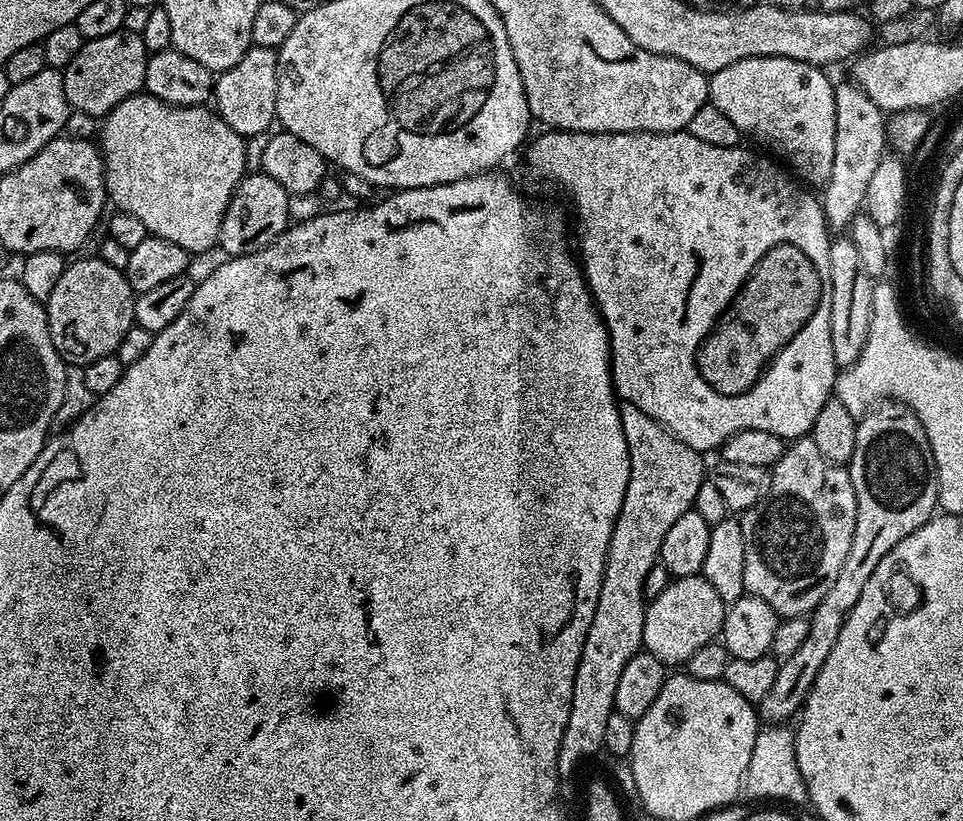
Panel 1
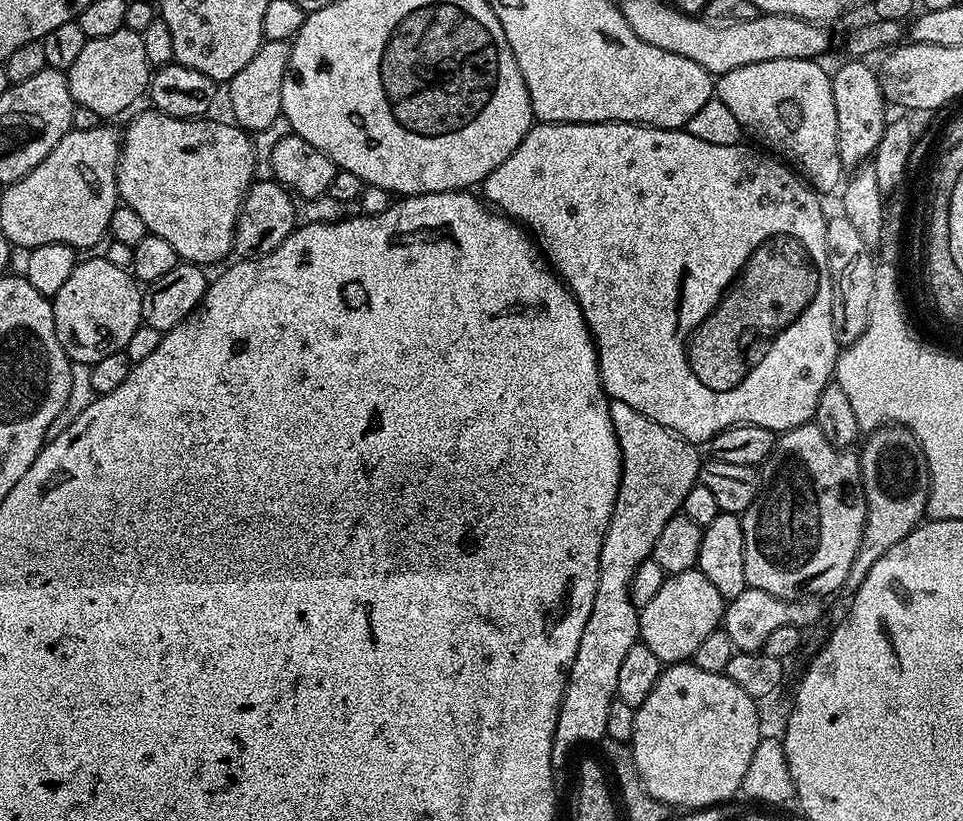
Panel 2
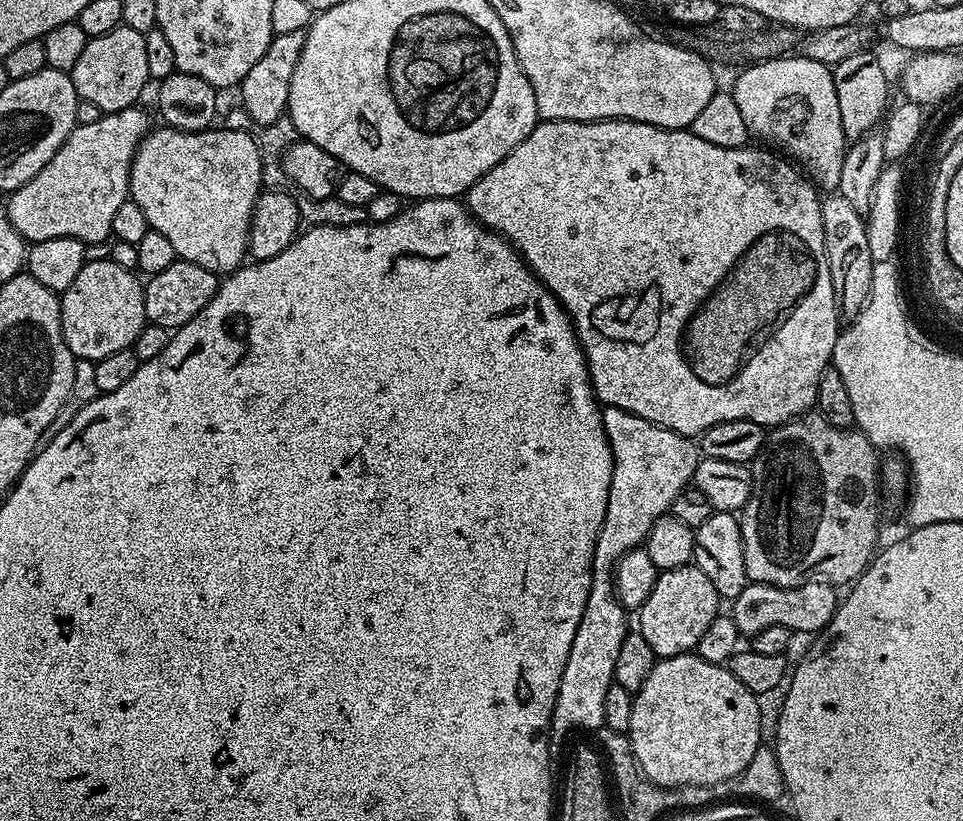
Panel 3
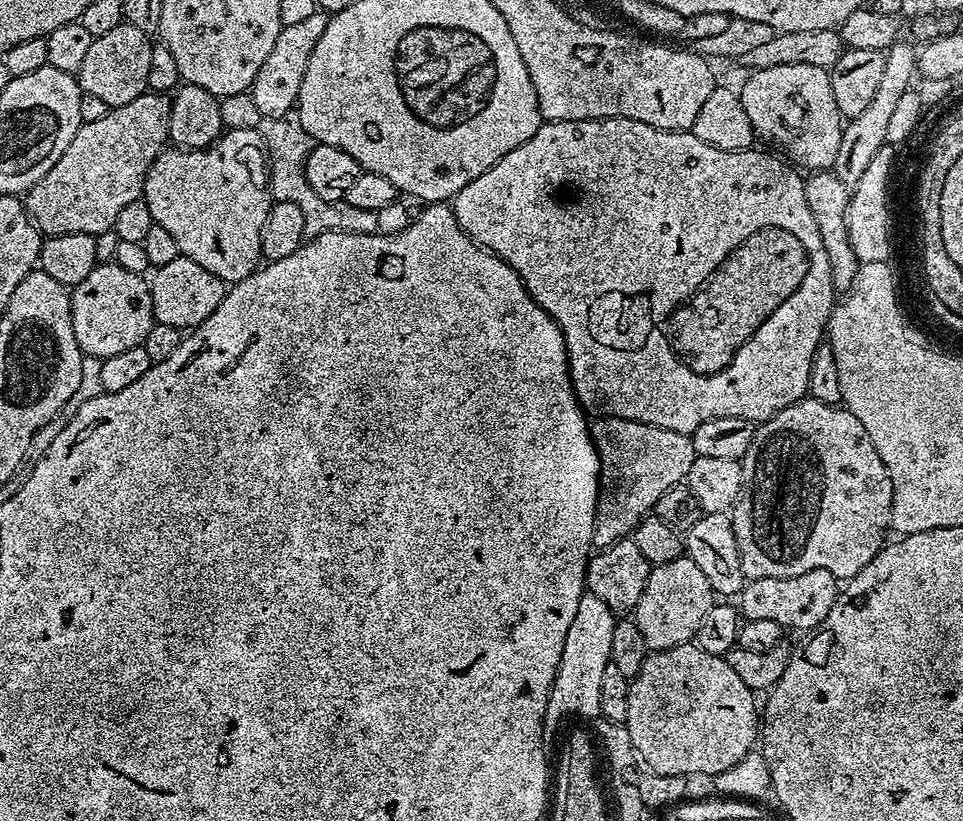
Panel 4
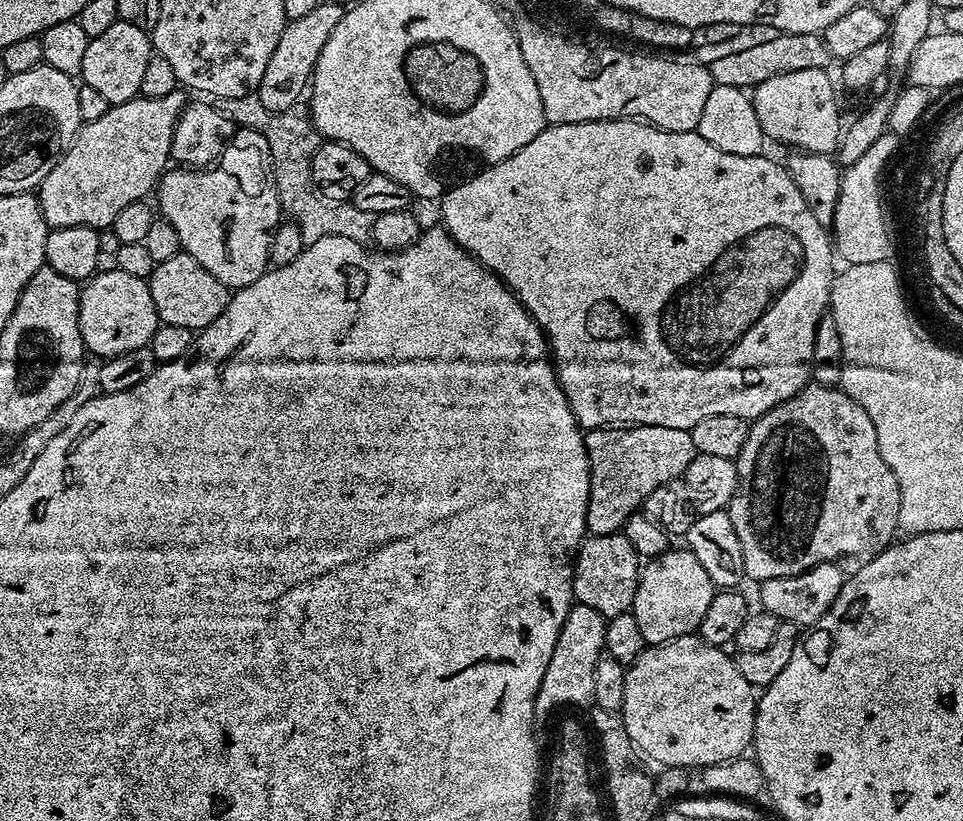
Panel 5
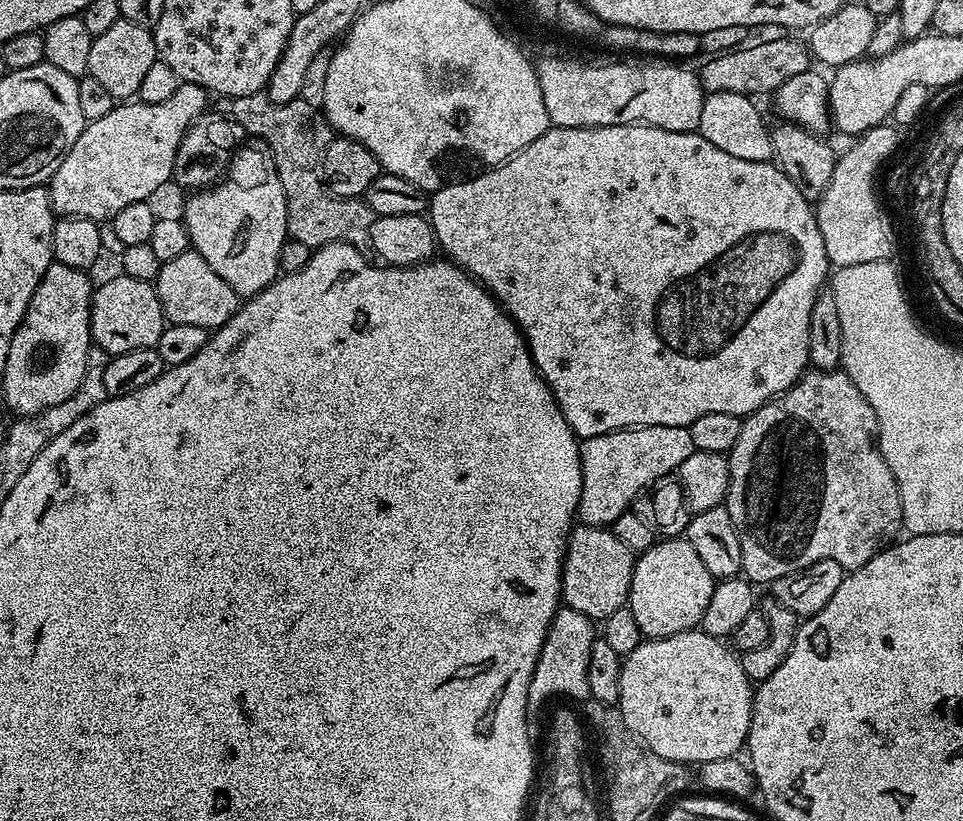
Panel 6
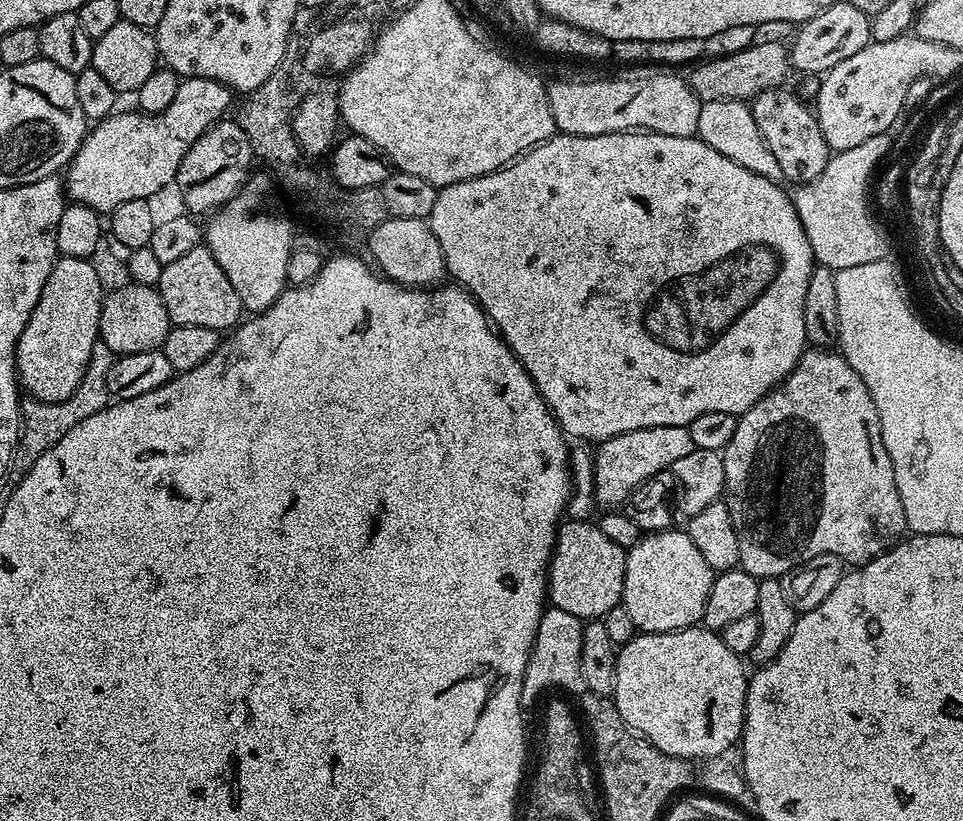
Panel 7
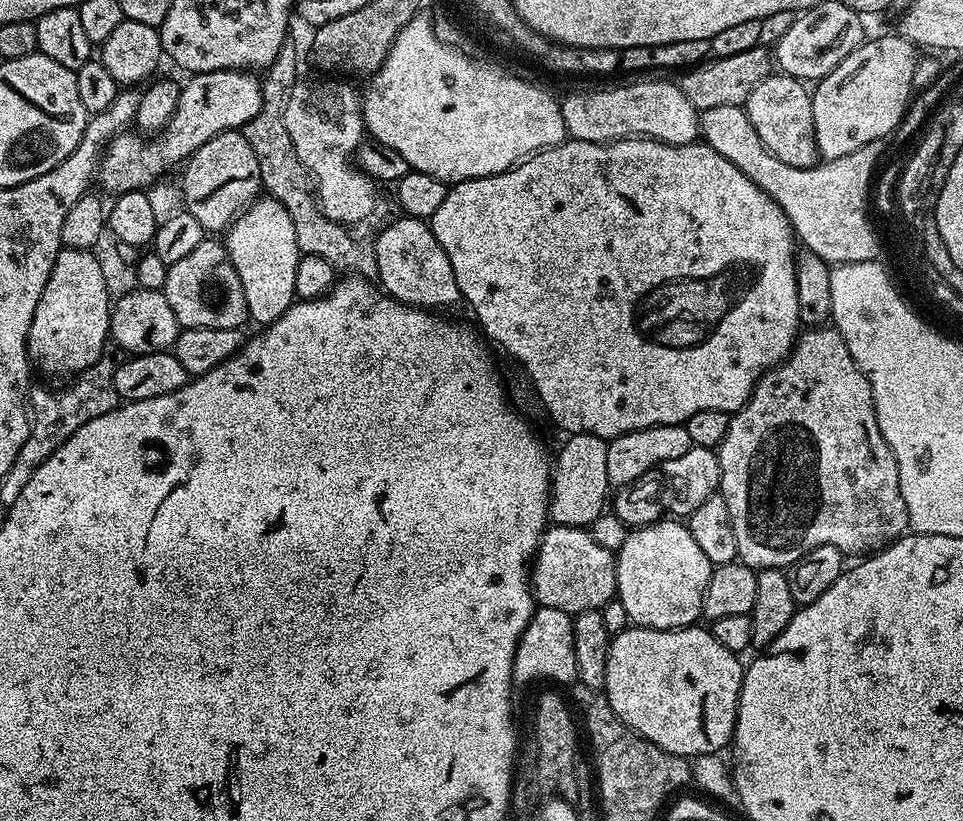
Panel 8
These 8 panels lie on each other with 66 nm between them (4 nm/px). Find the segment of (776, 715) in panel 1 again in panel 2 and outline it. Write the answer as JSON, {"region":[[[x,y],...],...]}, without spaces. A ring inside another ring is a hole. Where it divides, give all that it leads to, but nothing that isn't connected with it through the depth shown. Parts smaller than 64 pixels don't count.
{"region":[[[885,424],[883,428],[867,433],[863,441],[864,449],[859,449],[860,473],[862,474],[862,486],[866,494],[866,522],[862,530],[862,542],[858,546],[858,554],[850,566],[847,579],[847,587],[854,590],[870,574],[870,566],[890,550],[906,534],[910,534],[916,529],[917,524],[925,519],[928,511],[928,487],[930,478],[928,477],[928,463],[924,457],[922,446],[917,442],[916,436],[902,424]]]}

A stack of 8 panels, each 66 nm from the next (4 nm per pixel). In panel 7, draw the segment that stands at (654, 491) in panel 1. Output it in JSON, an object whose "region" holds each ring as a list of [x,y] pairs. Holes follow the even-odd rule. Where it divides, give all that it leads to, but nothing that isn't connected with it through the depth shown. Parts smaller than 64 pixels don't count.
{"region":[[[654,426],[653,428],[639,428],[638,430],[630,430],[626,434],[618,434],[609,440],[599,441],[596,457],[592,460],[592,488],[596,491],[596,500],[600,504],[608,504],[604,506],[620,506],[627,500],[630,493],[635,490],[642,482],[646,482],[646,478],[650,478],[659,472],[666,472],[671,469],[674,462],[678,462],[678,458],[690,454],[693,448],[690,442],[690,434],[687,428],[679,428],[678,426]],[[549,607],[538,622],[532,653],[524,671],[522,682],[521,705],[528,706],[540,696],[543,688],[565,688],[568,692],[579,693],[584,688],[582,678],[582,634],[584,624],[574,614],[565,610]]]}

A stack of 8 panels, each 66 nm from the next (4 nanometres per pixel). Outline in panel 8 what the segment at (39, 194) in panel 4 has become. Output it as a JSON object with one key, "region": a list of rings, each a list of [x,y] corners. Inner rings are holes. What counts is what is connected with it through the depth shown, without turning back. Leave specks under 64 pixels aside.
{"region":[[[248,70],[195,73],[189,79],[192,81],[181,87],[178,110],[161,132],[145,138],[125,130],[113,138],[104,149],[98,169],[99,183],[104,183],[105,190],[111,194],[148,190],[164,176],[163,172],[170,171],[175,164],[183,165],[199,148],[206,146],[210,138],[243,129],[263,110],[264,84],[256,76],[259,75]]]}

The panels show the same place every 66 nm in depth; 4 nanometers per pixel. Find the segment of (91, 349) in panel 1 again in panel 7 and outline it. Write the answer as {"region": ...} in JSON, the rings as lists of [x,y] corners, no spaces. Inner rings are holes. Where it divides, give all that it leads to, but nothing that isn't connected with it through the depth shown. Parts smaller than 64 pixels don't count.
{"region":[[[129,282],[104,297],[100,315],[99,343],[110,346],[116,356],[155,352],[161,347],[168,333],[170,321],[168,311],[159,291],[153,286],[142,286]]]}

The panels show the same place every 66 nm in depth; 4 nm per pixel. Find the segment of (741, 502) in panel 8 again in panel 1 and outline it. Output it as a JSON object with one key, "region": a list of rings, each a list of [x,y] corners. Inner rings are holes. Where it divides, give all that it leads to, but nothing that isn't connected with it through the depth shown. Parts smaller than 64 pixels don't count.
{"region":[[[810,438],[791,441],[770,471],[772,485],[768,499],[746,509],[739,517],[742,538],[746,542],[744,591],[749,596],[762,598],[762,602],[776,611],[777,617],[808,616],[818,602],[822,602],[826,590],[830,590],[834,578],[838,578],[838,570],[842,570],[846,554],[850,554],[856,521],[854,486],[847,467],[822,458],[822,450],[818,450]]]}

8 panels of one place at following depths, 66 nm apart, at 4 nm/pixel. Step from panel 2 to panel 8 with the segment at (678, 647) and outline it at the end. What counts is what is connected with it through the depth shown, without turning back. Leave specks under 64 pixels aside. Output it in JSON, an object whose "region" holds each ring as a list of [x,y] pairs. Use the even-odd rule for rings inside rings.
{"region":[[[661,518],[645,528],[629,531],[626,542],[615,553],[616,596],[626,606],[629,621],[637,628],[691,628],[701,619],[704,595],[714,565],[690,534],[687,523]]]}

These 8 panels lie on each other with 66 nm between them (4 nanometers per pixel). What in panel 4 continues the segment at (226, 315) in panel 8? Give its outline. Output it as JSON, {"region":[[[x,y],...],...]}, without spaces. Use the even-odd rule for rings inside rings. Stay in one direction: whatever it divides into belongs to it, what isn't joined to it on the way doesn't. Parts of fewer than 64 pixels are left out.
{"region":[[[185,256],[174,258],[174,262],[166,262],[166,266],[155,269],[150,276],[150,287],[153,321],[181,330],[196,328],[210,318],[210,314],[218,310],[218,302],[222,302],[226,291],[223,280],[210,274],[210,270],[205,270],[203,266],[198,266],[198,262],[190,262],[190,258]]]}

